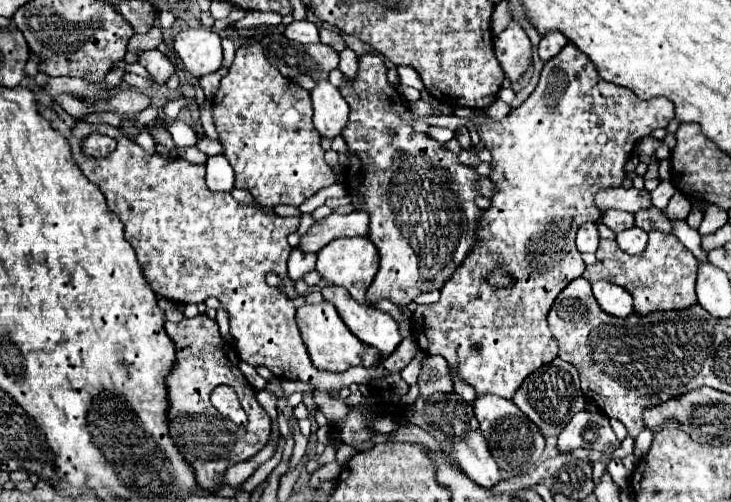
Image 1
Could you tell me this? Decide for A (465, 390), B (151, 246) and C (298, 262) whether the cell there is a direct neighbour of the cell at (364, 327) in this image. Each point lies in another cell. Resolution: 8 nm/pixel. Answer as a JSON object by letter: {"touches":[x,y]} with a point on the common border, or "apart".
{"A":"apart","B":{"touches":[395,349]},"C":"apart"}

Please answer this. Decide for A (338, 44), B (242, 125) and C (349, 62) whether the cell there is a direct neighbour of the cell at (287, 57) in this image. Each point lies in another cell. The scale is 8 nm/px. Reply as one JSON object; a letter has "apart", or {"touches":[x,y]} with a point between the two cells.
{"A":{"touches":[329,46]},"B":{"touches":[272,63]},"C":{"touches":[339,60]}}

